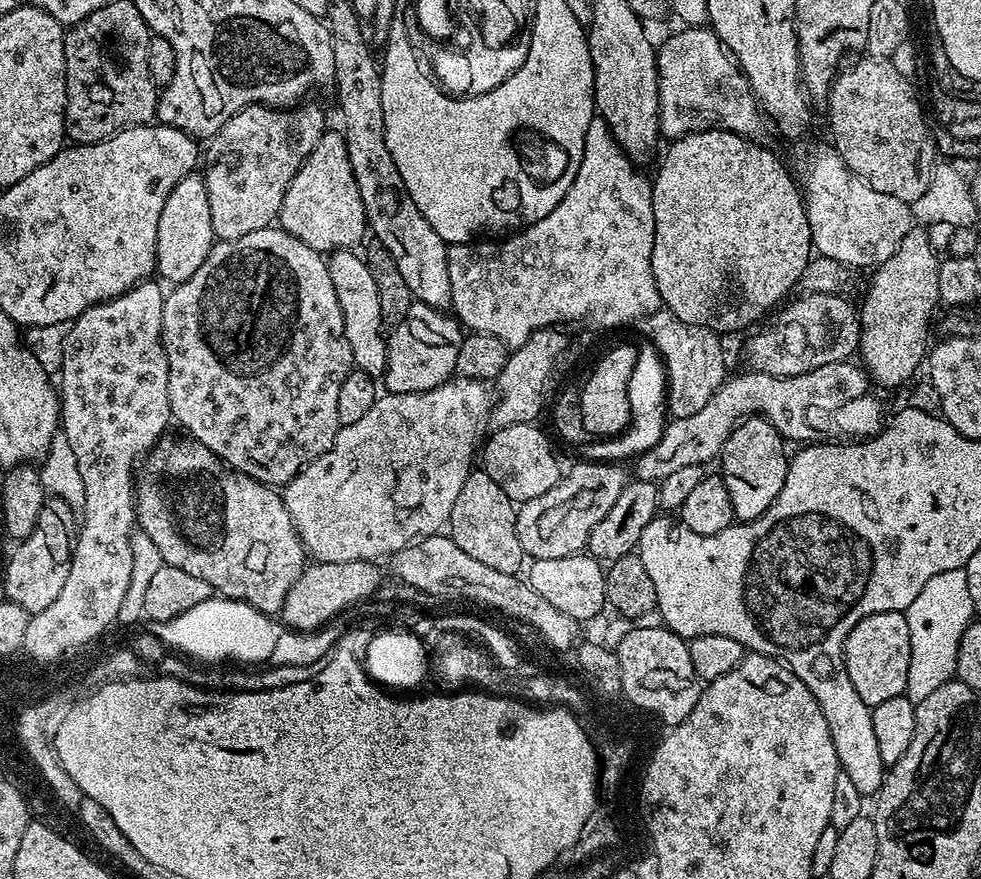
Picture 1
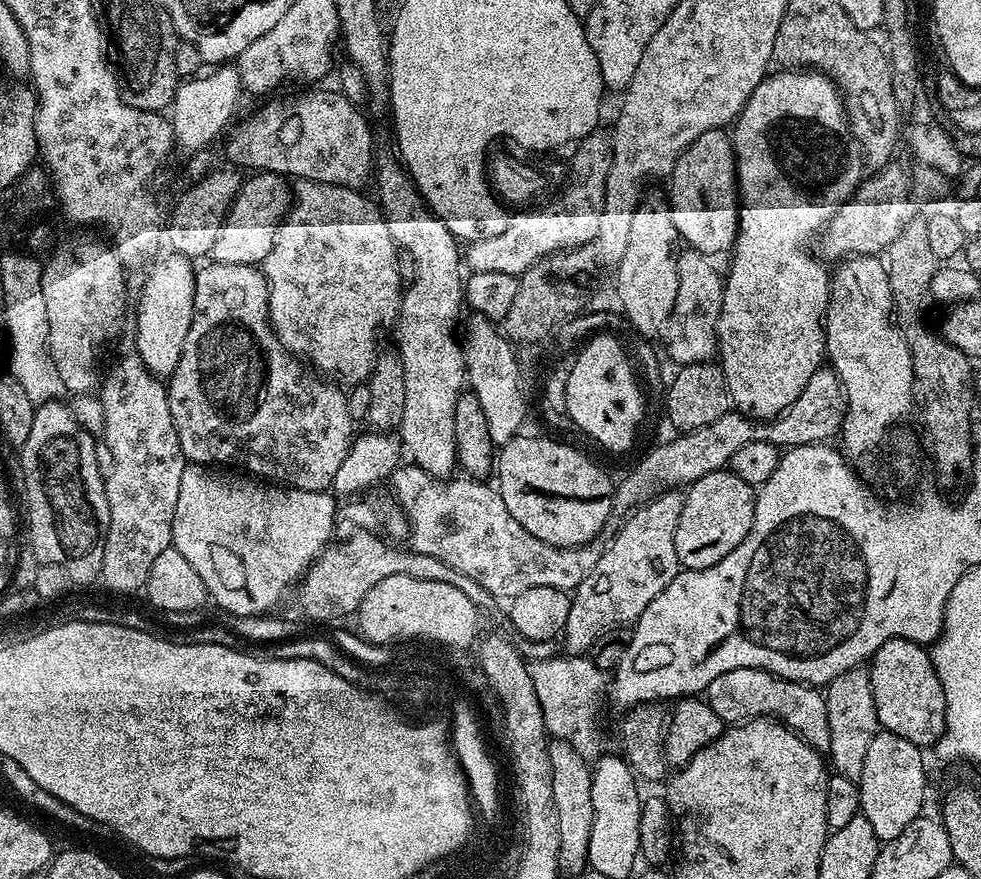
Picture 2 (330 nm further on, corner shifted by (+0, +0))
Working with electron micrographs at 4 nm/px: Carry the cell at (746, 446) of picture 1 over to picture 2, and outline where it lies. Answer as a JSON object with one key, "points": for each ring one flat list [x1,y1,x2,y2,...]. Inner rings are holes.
{"points":[[776,70,771,74,764,77,764,81,754,90,754,94,750,94,750,98,745,102,744,108,740,111,739,116,736,117,734,123,730,128,730,135,732,137,732,149,736,155,736,182,738,185,738,203,740,205,740,229,736,232,736,242,731,249,730,257,732,256,732,265,729,266,728,272,726,268,726,275,723,277,724,281,724,293,722,294,722,310,718,314,718,326,716,327,716,343,718,345,718,360,724,369,724,377,726,378,726,386,728,387,728,394,731,403,735,405,739,411,743,412,746,416,751,416,753,420,775,420,777,416,784,413,787,408,792,405,794,398,798,398,798,394,802,394,802,390,806,390,806,382,810,382,810,374,814,374,821,368,826,360,826,349,824,346,824,315,828,312,828,299,830,298,830,292,832,290,832,281,830,279,829,269,824,269,825,265,812,257,810,248,810,240,816,235,816,237,823,233,824,229,828,227,828,224,832,220,833,214,836,213,837,208,840,207,842,202,847,202,856,195,857,188,860,187,862,181,865,179,866,161,864,159,864,153,860,147,856,137,852,135,850,131,850,125,848,123,848,117,846,115,846,109,842,103,842,93,823,72,815,70]]}

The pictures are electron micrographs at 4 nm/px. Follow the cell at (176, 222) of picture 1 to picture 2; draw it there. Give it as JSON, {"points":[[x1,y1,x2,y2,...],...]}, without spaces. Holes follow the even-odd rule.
{"points":[[161,255,147,269,148,277,140,288,140,297,137,300,135,297,134,300,134,308,136,304,134,351,142,358,146,370,150,370,150,374,157,378,171,378,174,374,178,358,182,358,182,346,186,346,186,334,190,334,190,322,194,314,197,269,192,268,193,261,187,256,167,255]]}

